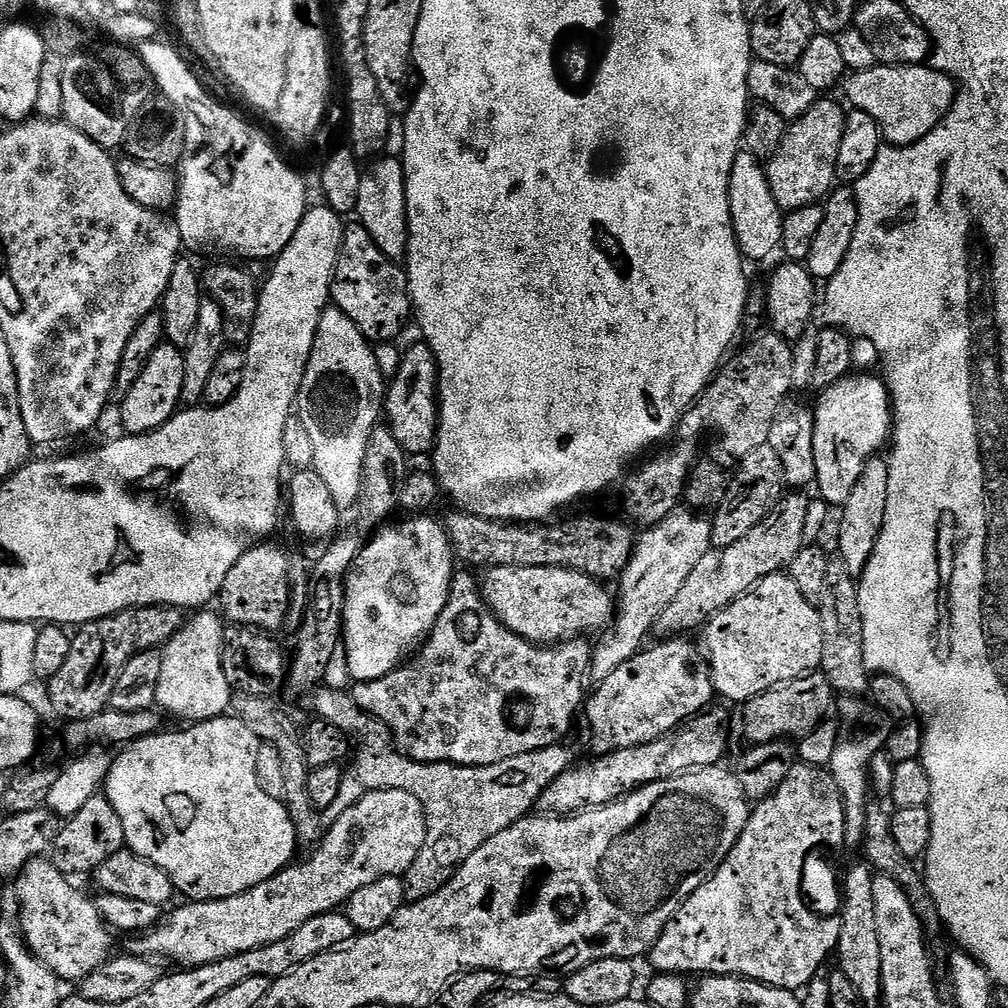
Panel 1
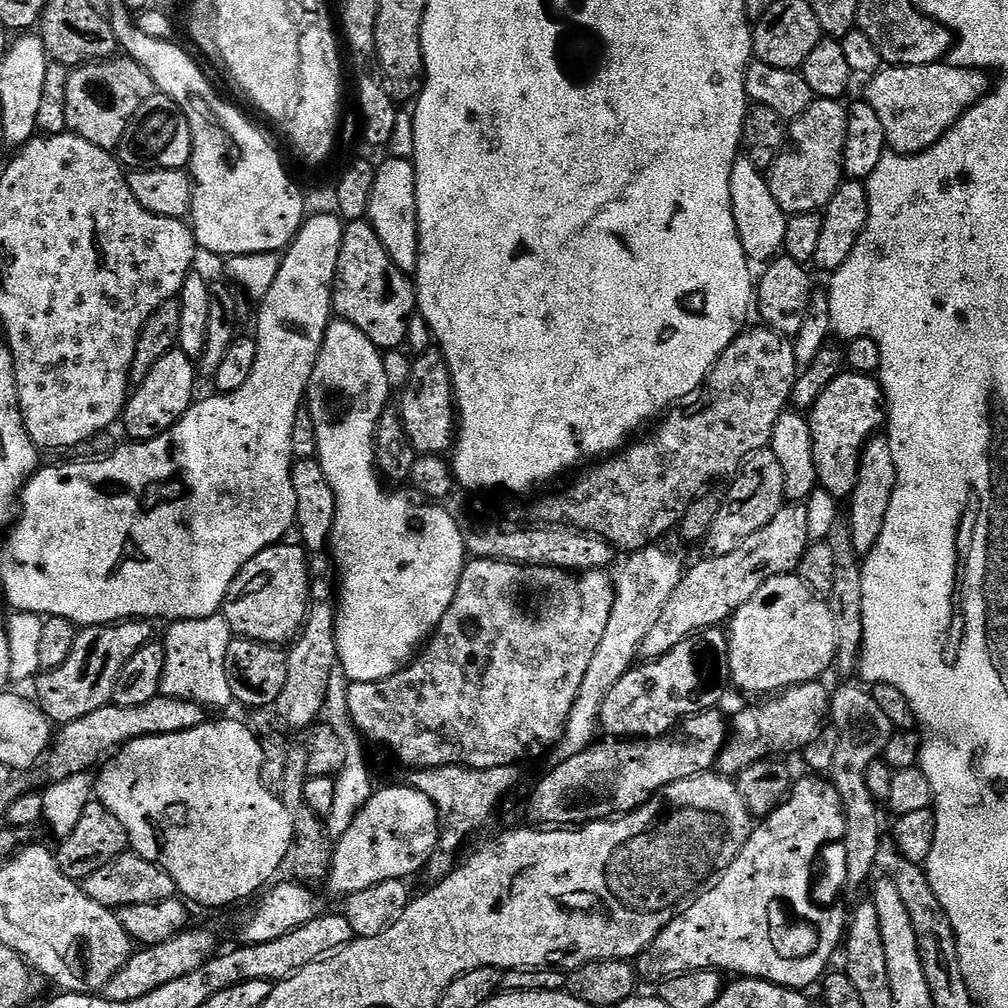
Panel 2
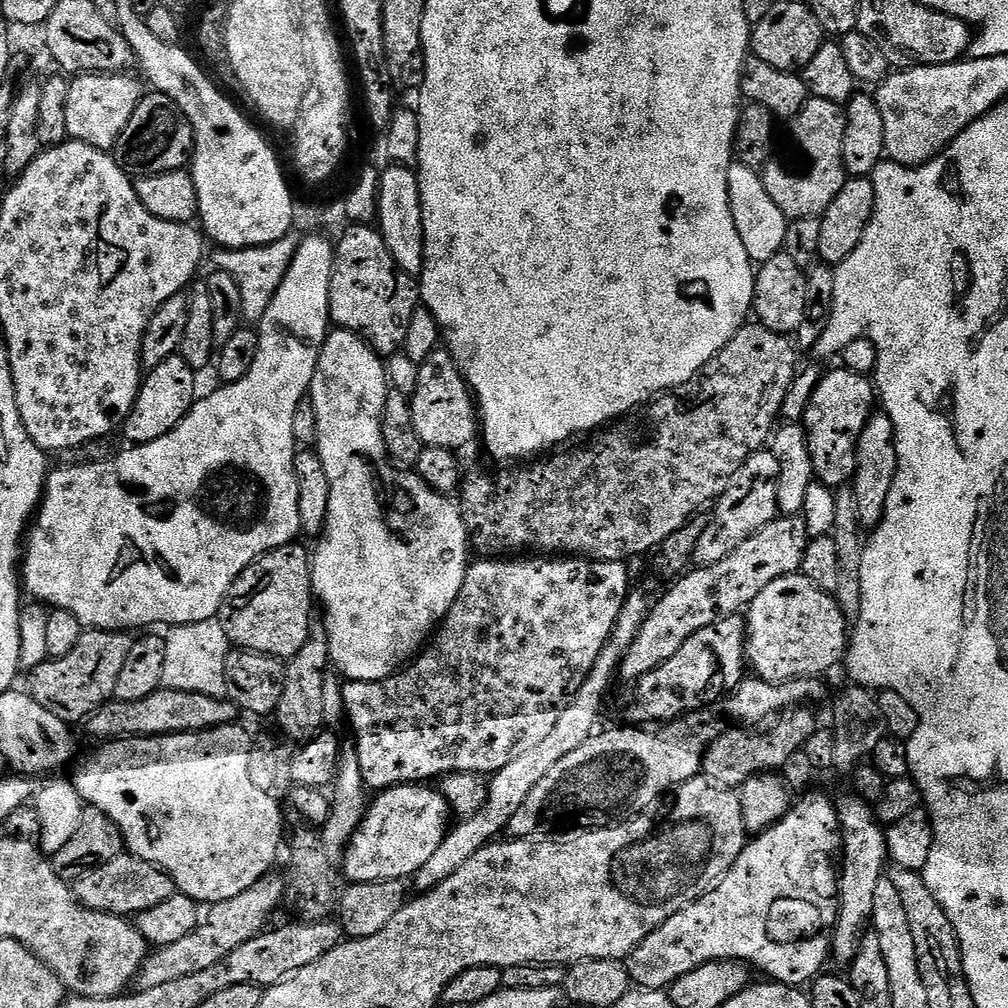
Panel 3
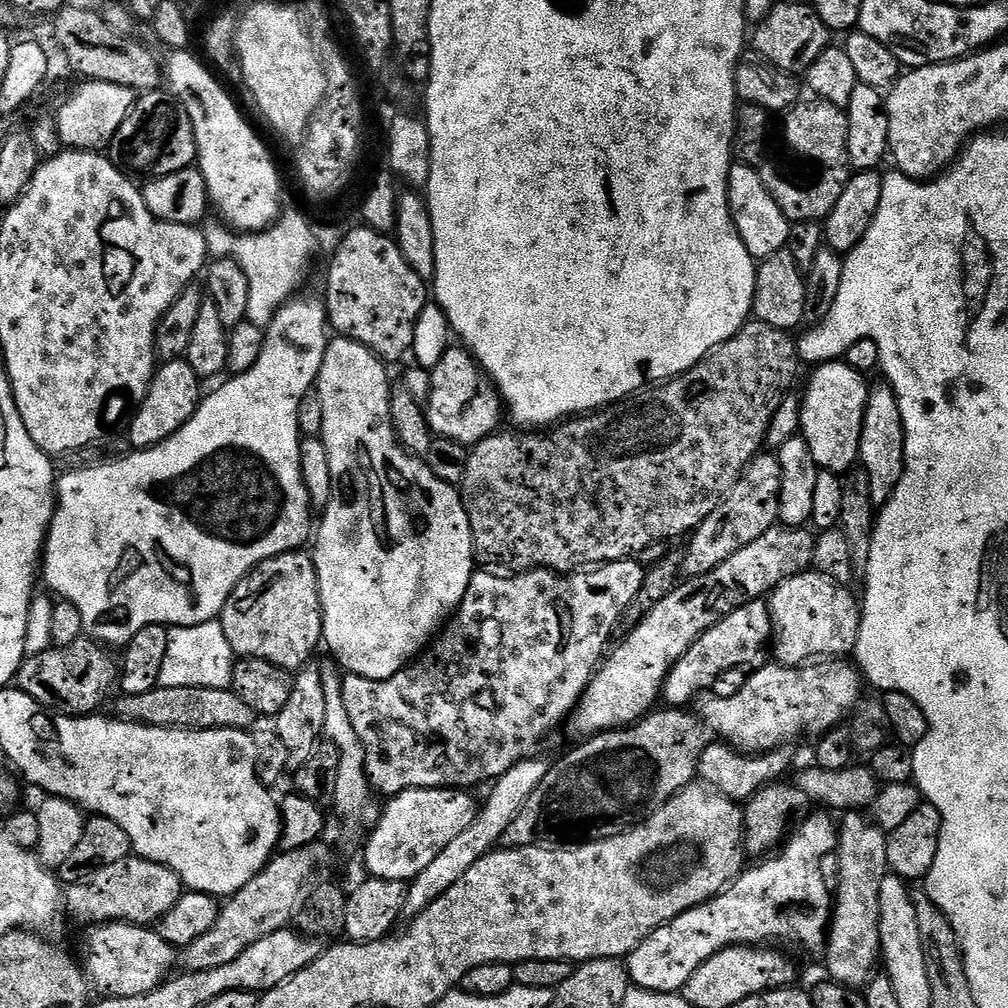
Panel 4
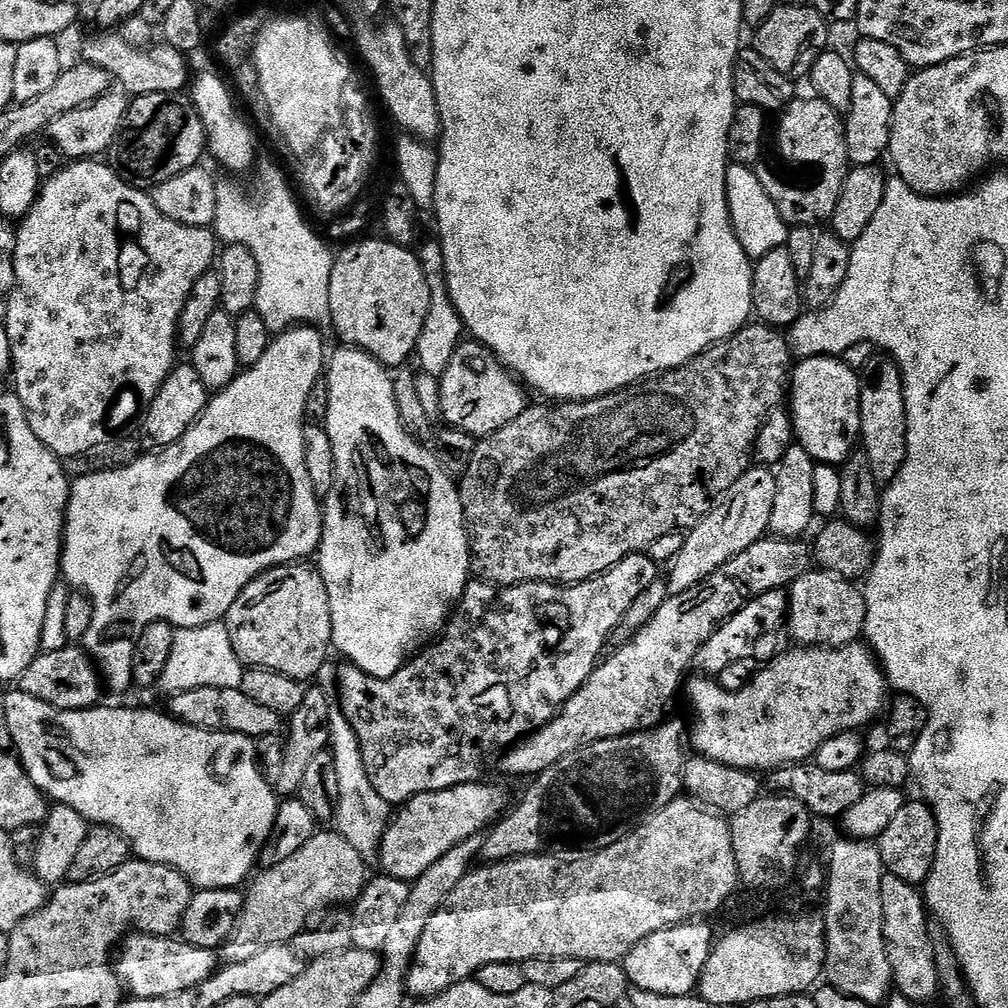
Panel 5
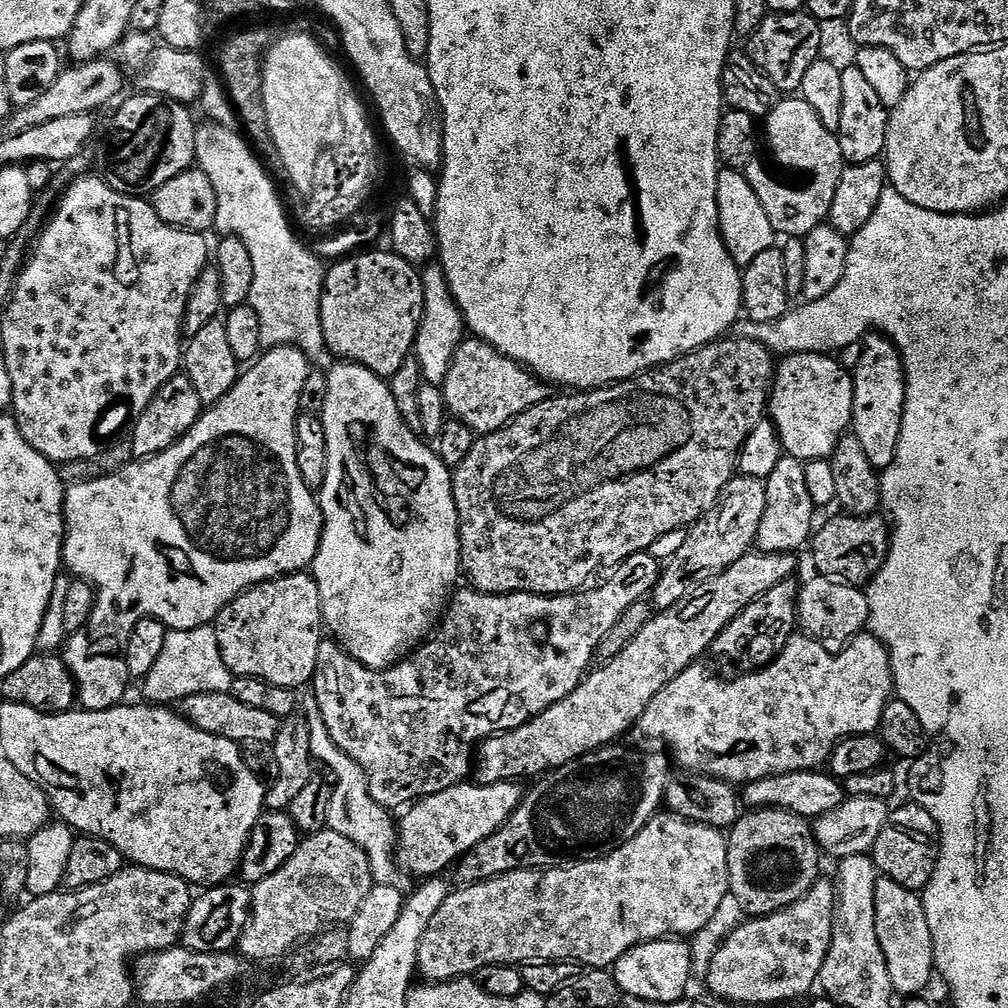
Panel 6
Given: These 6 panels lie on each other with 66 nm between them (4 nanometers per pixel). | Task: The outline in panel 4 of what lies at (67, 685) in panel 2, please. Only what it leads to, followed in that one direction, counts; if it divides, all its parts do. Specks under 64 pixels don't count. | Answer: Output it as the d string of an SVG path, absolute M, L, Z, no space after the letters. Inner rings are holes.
M81 638L70 646L53 646L42 654L28 656L15 678L20 691L56 714L86 716L95 713L117 683L118 660L92 640L95 639Z

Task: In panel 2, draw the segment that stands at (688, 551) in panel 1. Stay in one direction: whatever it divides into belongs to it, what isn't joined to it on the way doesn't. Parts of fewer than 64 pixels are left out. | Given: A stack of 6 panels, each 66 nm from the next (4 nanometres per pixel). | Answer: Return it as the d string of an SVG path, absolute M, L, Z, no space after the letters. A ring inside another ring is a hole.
M664 546L641 548L625 559L628 561L625 562L620 578L618 576L615 583L616 596L614 606L611 608L610 621L586 671L578 696L564 725L564 733L553 747L555 763L568 761L595 743L596 732L599 733L600 730L602 703L605 702L606 695L618 679L635 665L642 642L650 634L651 627L658 622L659 615L684 577L686 564L683 564L674 553L660 547Z

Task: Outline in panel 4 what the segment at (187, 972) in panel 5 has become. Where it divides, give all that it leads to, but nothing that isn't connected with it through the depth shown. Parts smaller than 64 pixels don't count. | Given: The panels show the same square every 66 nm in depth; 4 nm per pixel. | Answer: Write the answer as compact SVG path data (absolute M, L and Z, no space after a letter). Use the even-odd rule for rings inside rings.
M109 922L89 927L85 932L88 933L79 959L87 983L95 991L97 988L101 997L134 998L152 992L169 979L171 968L178 964L177 949L166 942L155 927Z

